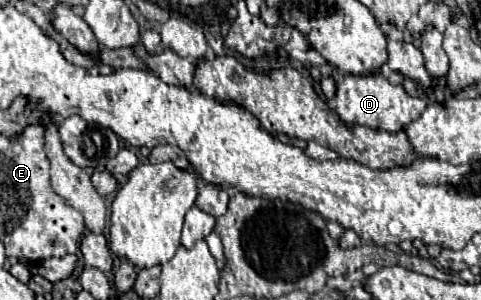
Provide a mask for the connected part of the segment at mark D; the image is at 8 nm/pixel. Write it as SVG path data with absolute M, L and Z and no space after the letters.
M346 74L344 78L338 80L338 90L334 100L336 100L336 112L344 124L368 126L374 130L386 130L390 134L404 130L406 124L416 120L426 108L426 102L422 98L408 96L402 86L392 86L388 78L382 74L370 74L370 76Z

